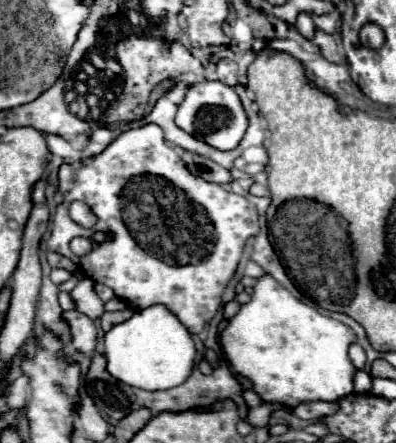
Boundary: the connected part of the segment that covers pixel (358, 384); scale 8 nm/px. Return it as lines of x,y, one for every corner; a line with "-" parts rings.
355,370
353,386
355,386
355,392
371,392
371,376
363,370

